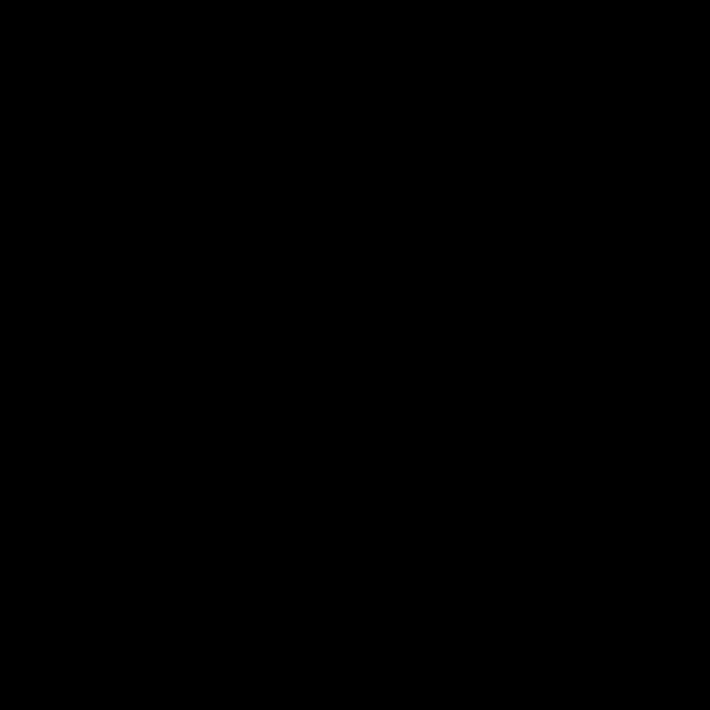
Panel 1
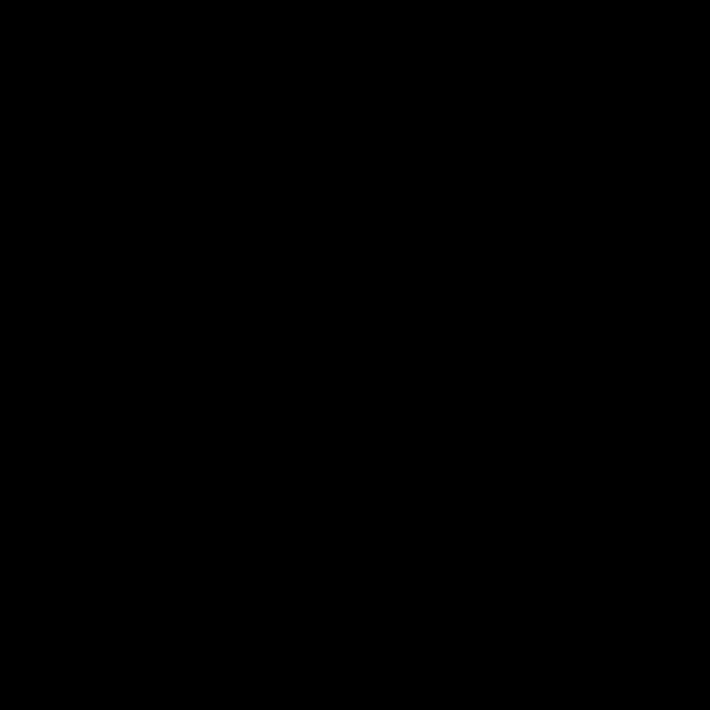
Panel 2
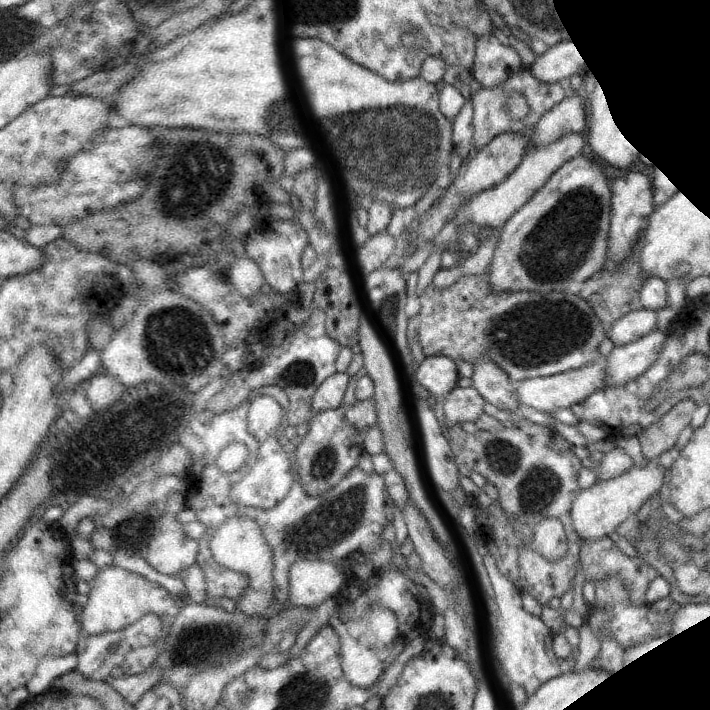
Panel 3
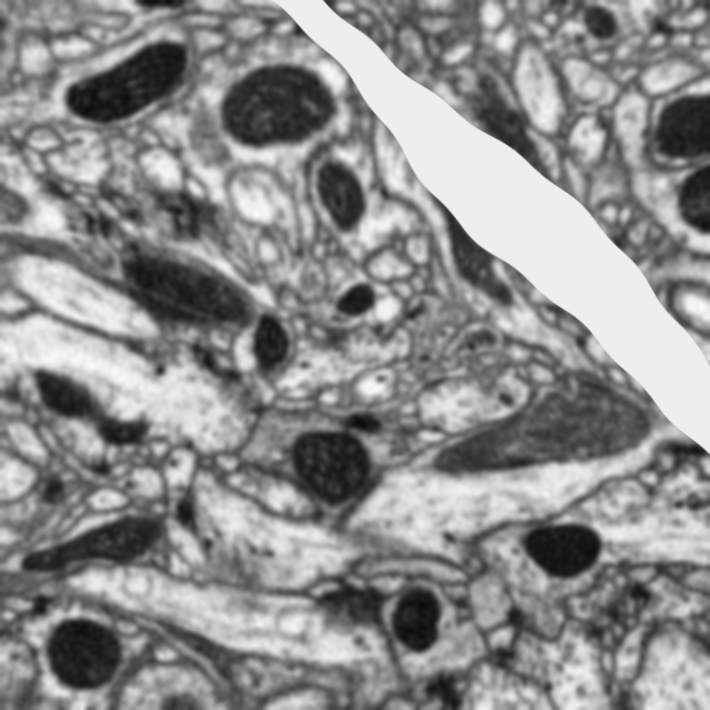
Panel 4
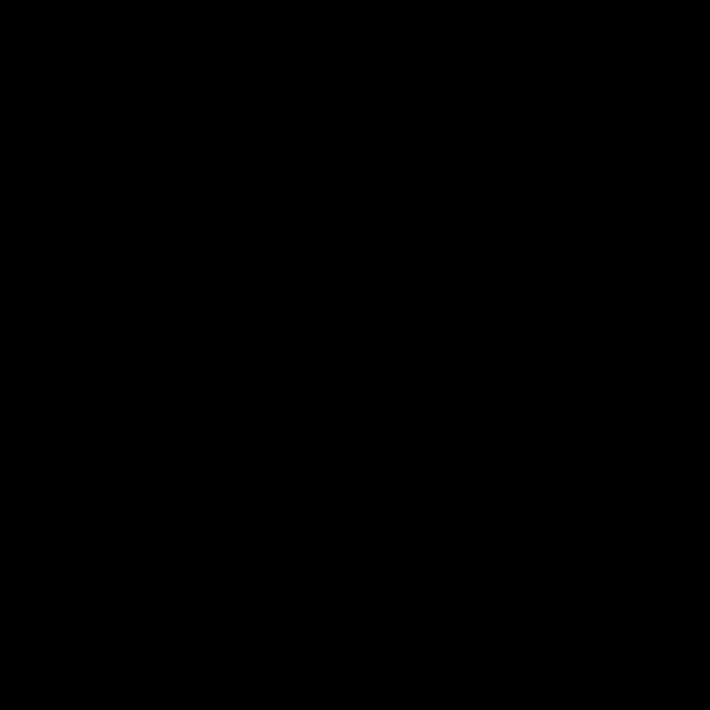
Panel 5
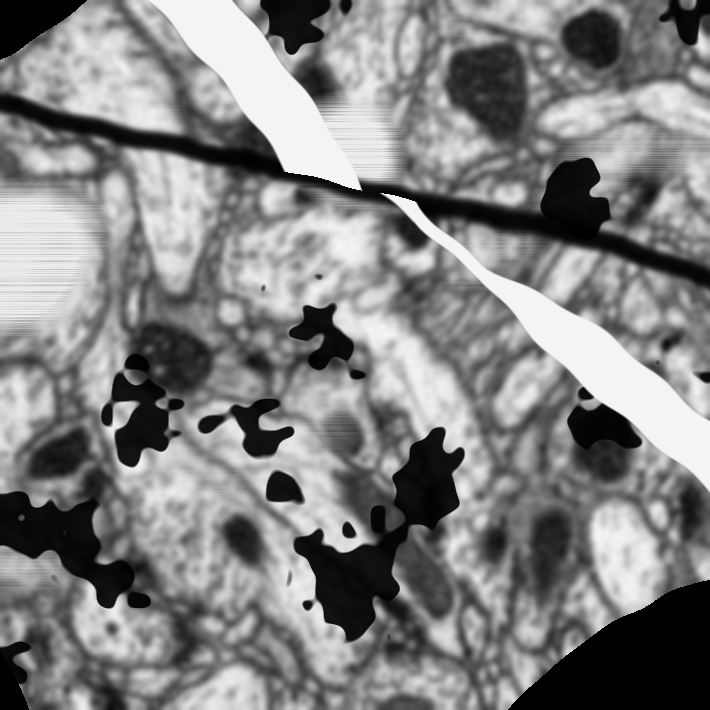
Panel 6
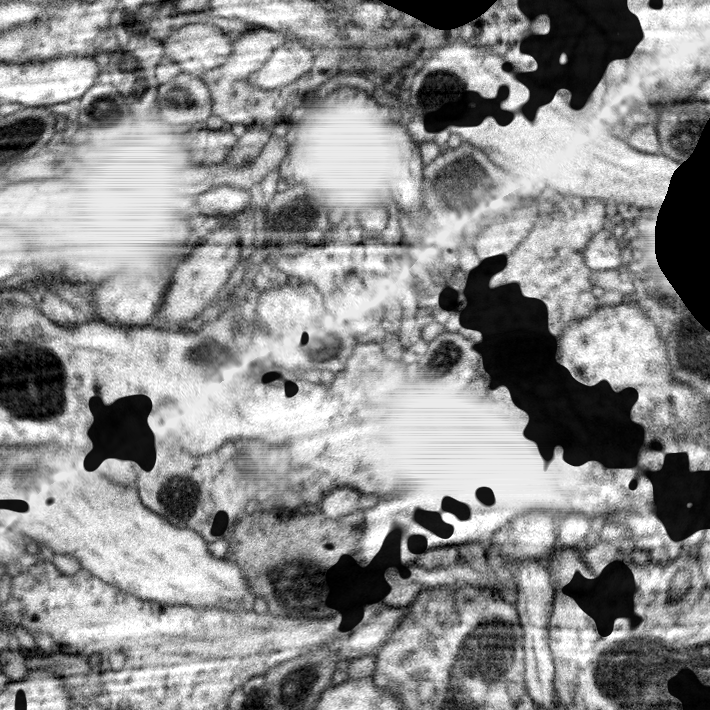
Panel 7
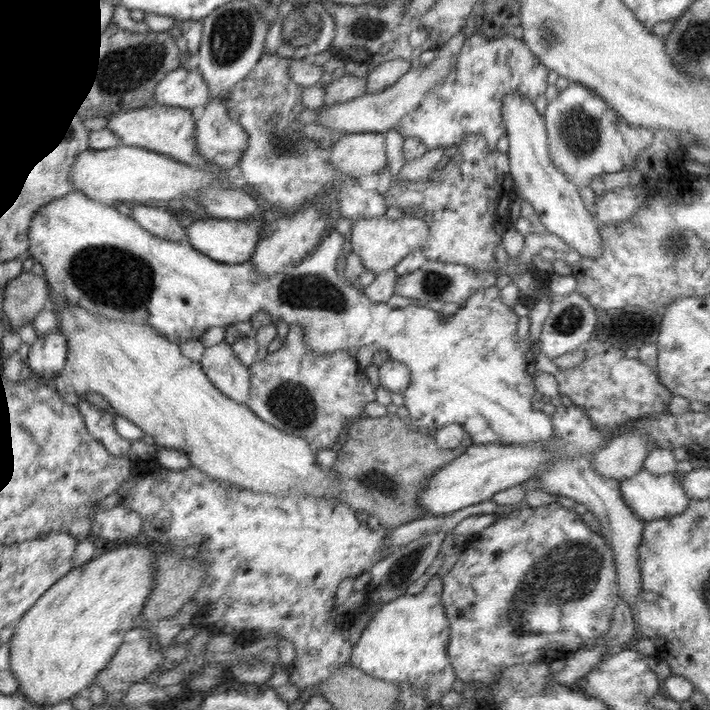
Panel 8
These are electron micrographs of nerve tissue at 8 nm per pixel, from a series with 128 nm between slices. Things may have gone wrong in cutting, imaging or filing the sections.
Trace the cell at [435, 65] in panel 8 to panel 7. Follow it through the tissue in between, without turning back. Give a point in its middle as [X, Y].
[192, 181]

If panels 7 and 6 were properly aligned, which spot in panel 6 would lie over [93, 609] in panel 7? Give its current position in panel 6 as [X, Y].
[302, 575]

